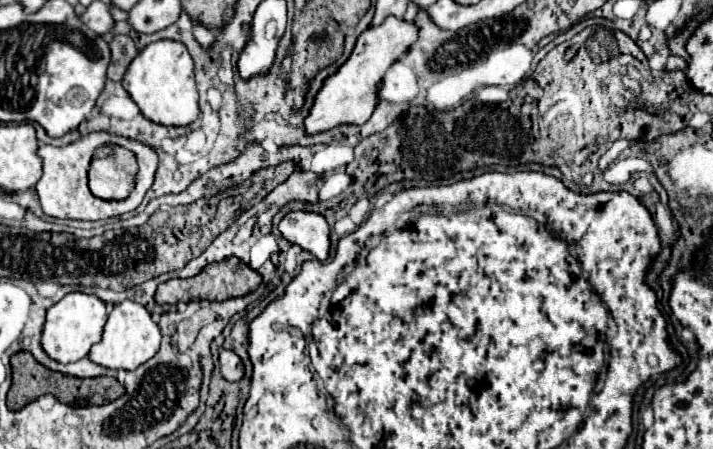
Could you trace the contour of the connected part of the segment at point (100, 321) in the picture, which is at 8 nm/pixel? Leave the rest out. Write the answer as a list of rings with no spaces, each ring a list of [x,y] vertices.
[[[70,292],[46,312],[46,326],[42,334],[42,348],[50,358],[68,364],[88,356],[92,344],[102,340],[102,328],[108,320],[108,304],[94,294]]]

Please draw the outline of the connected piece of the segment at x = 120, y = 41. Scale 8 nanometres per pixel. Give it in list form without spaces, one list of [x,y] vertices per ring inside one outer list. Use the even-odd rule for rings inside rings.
[[[114,34],[112,42],[110,42],[110,52],[112,52],[112,60],[108,66],[108,78],[120,80],[124,76],[126,68],[130,66],[130,62],[136,58],[138,48],[134,46],[134,40],[130,36]]]

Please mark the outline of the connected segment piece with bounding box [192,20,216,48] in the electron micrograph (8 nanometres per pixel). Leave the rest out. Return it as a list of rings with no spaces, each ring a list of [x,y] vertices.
[[[192,20],[192,24],[194,24],[194,36],[196,36],[196,40],[198,40],[204,48],[208,48],[208,46],[214,42],[214,38],[216,38],[216,30],[210,30],[210,28],[202,26],[198,20]]]

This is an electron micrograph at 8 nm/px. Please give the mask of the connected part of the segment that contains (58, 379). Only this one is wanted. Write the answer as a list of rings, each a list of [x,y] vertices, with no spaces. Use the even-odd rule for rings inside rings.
[[[18,352],[10,360],[12,364],[12,386],[8,392],[8,408],[10,410],[20,410],[28,402],[36,400],[42,394],[54,394],[60,402],[70,404],[70,406],[98,406],[98,404],[108,404],[124,394],[124,386],[110,376],[96,376],[96,378],[76,378],[68,374],[54,372],[46,366],[42,366],[30,352]]]

